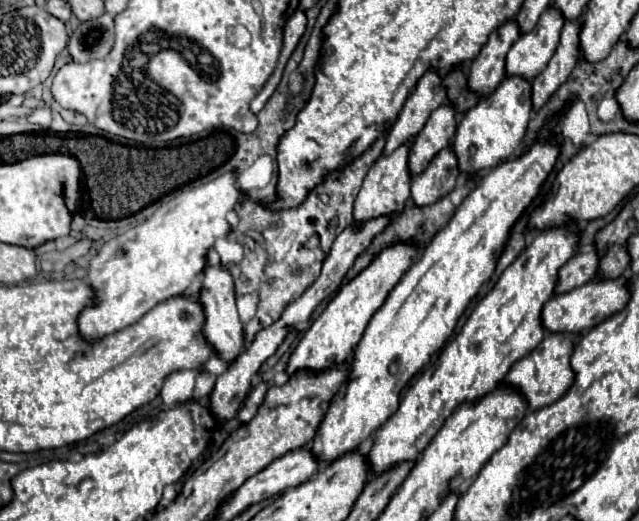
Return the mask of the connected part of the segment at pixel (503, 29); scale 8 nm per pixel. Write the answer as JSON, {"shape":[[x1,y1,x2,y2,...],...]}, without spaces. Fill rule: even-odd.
{"shape":[[515,18,501,24,491,32,487,44,481,48,479,56,473,60,469,70,469,88,481,94,489,94,497,82,505,78,505,56,513,42,521,36,521,28]]}

